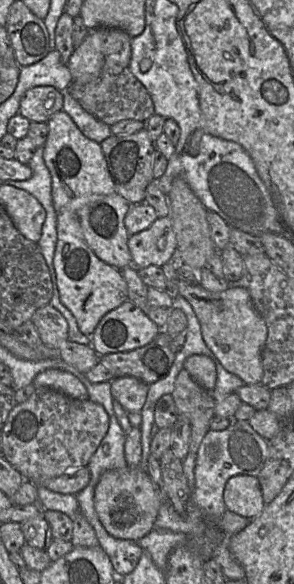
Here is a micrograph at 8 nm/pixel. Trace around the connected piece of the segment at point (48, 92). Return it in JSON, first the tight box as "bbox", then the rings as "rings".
{"bbox":[19,86,63,123],"rings":[[[53,86],[28,89],[20,100],[19,114],[30,122],[47,123],[51,116],[63,108],[63,94]]]}

